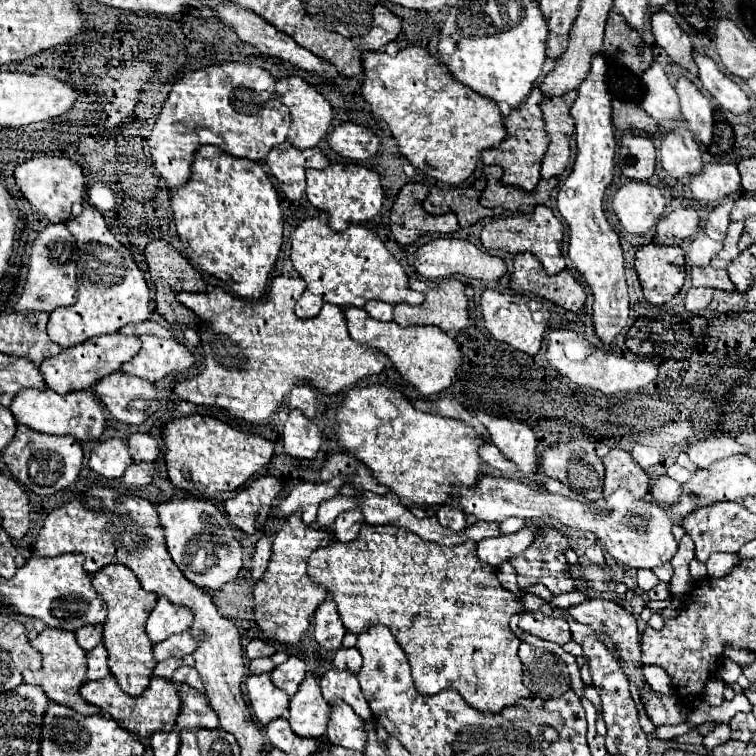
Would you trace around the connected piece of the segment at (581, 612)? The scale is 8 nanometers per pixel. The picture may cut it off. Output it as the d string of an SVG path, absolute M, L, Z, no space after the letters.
M595 598L595 600L587 600L579 606L573 606L567 610L575 620L579 622L585 622L585 624L591 624L595 628L595 632L607 632L611 636L611 640L615 642L615 646L619 648L621 652L621 666L627 674L629 680L637 682L637 688L641 688L645 684L645 678L639 674L639 666L641 666L641 646L639 646L639 630L637 630L637 620L635 616L623 608L621 604L613 602L613 600L601 600L601 598Z

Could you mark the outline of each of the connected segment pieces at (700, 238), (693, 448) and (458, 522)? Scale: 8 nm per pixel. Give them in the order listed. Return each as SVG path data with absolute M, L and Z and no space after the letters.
M699 232L689 246L689 260L695 266L707 266L711 262L711 258L721 250L721 246L723 246L721 242L715 242L715 240L707 238L703 232Z
M713 436L707 440L699 440L695 444L691 444L687 448L687 456L691 458L693 464L697 464L699 468L707 468L709 464L713 464L715 460L721 458L729 458L733 454L743 454L749 448L741 446L739 442L735 442L729 436Z
M451 504L451 506L441 506L437 510L437 518L439 518L439 524L447 530L453 530L453 532L461 532L467 524L465 524L465 514L463 510L459 510L459 506Z

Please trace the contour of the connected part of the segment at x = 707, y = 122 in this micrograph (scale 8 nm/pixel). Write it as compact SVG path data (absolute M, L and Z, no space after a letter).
M679 78L675 84L675 90L681 100L681 112L687 120L689 130L693 132L695 140L711 140L713 136L713 104L707 96L703 96L697 86L687 80Z

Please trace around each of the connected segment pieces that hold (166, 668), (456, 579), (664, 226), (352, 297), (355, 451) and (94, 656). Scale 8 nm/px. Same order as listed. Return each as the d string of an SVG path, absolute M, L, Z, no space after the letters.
M167 658L167 660L163 660L163 662L159 662L159 664L155 666L153 674L159 676L159 678L165 678L165 680L171 680L171 678L173 678L173 672L175 672L181 664L183 664L183 662L181 662L179 658Z
M363 524L361 532L359 532L359 536L357 536L355 540L351 540L351 542L347 542L347 544L343 544L343 542L339 542L339 540L333 540L333 542L327 544L325 548L315 550L315 552L309 556L307 574L309 574L311 582L321 584L321 586L329 592L329 596L335 600L337 610L339 610L339 616L341 616L341 620L343 620L343 624L347 626L349 632L361 634L363 630L367 630L367 628L371 628L371 626L377 626L377 624L383 624L383 626L387 626L387 628L393 632L395 640L399 642L399 646L401 646L401 648L405 650L405 654L407 654L407 660L409 660L409 664L411 664L413 684L415 684L415 688L417 688L419 694L431 696L431 694L439 694L439 692L445 690L445 688L453 688L453 690L457 690L457 692L463 696L463 700L465 700L467 704L471 704L473 708L499 712L499 710L503 710L505 706L515 704L517 698L531 698L531 696L533 696L533 694L527 690L527 686L523 684L523 668L521 668L521 658L519 658L519 654L517 654L517 648L519 648L521 640L519 640L513 632L509 632L509 618L511 618L515 612L523 610L523 606L521 606L521 602L515 600L515 594L513 594L511 590L507 590L507 588L503 588L503 586L499 584L499 580L497 580L497 576L495 576L495 568L493 568L493 566L487 566L487 564L483 566L483 562L479 562L479 558L475 556L475 548L477 548L477 542L473 542L473 540L471 540L471 542L463 542L463 544L459 544L459 546L447 548L447 546L439 546L439 544L433 544L433 542L425 542L425 540L421 540L417 534L411 534L409 530L403 530L403 528L397 528L397 526L367 526L367 524Z
M693 208L675 210L667 214L665 218L661 218L657 224L657 236L669 242L691 238L695 236L697 230L699 230L699 216Z
M313 217L303 221L299 224L292 234L292 246L290 252L290 259L295 266L295 270L301 274L301 278L307 282L305 292L301 294L301 298L295 304L295 314L299 318L315 318L323 304L337 304L337 306L357 306L363 308L367 300L383 300L387 304L421 304L425 298L423 294L415 292L409 288L407 284L407 274L403 270L403 266L387 252L385 244L365 226L349 226L345 232L335 232L331 230L328 225L327 217Z
M375 384L349 390L337 408L335 432L341 448L363 462L373 472L375 480L395 492L405 506L411 506L413 502L419 506L443 504L447 496L453 494L453 486L473 486L481 476L481 458L477 454L481 438L469 424L437 414L425 414L413 408L413 404L401 392L387 386Z
M97 644L91 652L87 652L87 680L101 680L105 676L109 676L107 650L103 644Z

